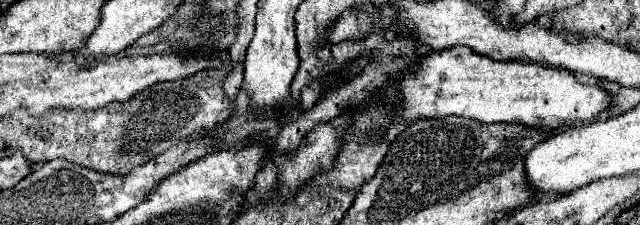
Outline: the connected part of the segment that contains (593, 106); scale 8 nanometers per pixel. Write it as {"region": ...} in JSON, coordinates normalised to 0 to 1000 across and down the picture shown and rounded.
{"region":[[[730,204],[677,222],[664,249],[648,329],[636,329],[627,382],[636,551],[655,524],[723,516],[745,542],[820,551],[839,578],[870,578],[898,542],[930,533],[958,471],[955,418],[927,356],[905,356],[880,302],[858,302],[814,276],[773,276],[742,240]]]}

